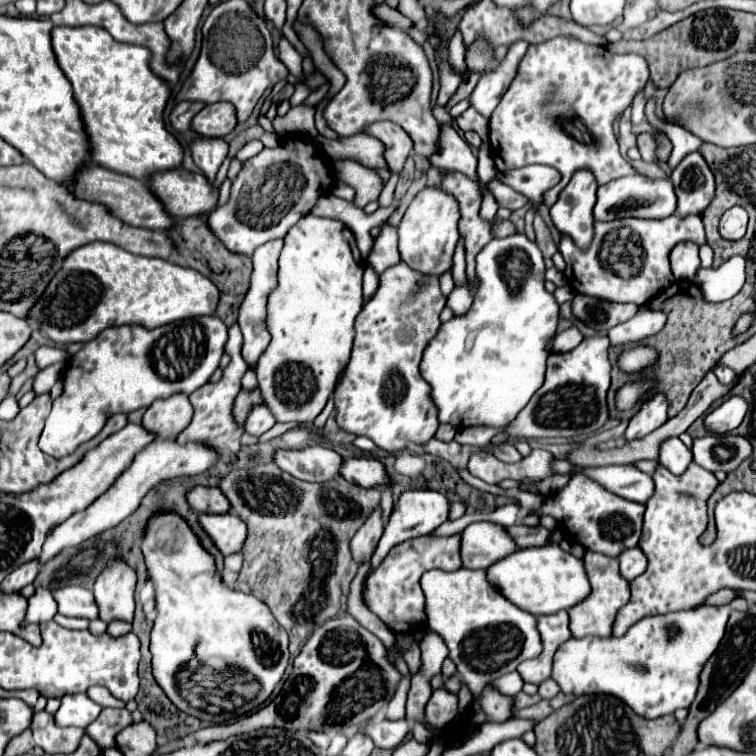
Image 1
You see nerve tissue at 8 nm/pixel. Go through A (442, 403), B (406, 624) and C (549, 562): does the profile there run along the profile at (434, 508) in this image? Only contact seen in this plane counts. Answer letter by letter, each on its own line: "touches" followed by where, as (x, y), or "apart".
A: apart
B: touches (399, 543)
C: apart

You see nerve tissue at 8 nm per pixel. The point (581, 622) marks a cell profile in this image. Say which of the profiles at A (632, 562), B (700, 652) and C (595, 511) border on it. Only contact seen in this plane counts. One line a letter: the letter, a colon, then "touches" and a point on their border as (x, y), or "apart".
A: touches (619, 570)
B: touches (591, 635)
C: touches (602, 553)

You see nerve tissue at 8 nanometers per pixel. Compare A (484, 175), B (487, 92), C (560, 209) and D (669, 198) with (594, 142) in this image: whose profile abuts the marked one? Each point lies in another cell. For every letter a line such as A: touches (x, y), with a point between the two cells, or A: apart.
A: touches (492, 156)
B: touches (509, 84)
C: touches (571, 178)
D: touches (617, 177)

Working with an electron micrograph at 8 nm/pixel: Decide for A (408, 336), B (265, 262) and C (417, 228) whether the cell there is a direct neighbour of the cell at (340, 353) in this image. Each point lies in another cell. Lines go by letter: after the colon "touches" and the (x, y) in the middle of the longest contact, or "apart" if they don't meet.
A: touches (353, 336)
B: touches (266, 303)
C: apart

